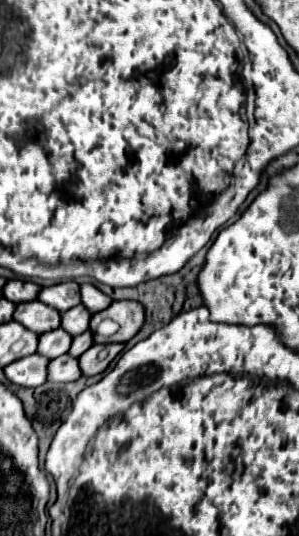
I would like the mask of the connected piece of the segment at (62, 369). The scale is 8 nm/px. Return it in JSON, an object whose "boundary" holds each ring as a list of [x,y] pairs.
{"boundary":[[[69,353],[67,355],[61,355],[61,357],[53,359],[53,361],[49,361],[47,381],[53,381],[53,383],[69,383],[69,381],[77,381],[79,377],[81,377],[79,363]]]}

